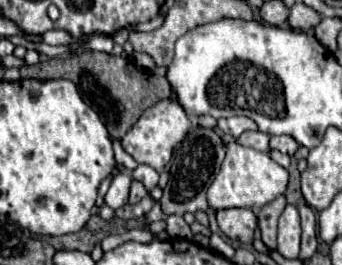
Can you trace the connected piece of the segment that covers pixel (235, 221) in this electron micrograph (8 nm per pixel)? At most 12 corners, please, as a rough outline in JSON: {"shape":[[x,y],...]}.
{"shape":[[220,209],[216,219],[226,237],[252,243],[252,209]]}

